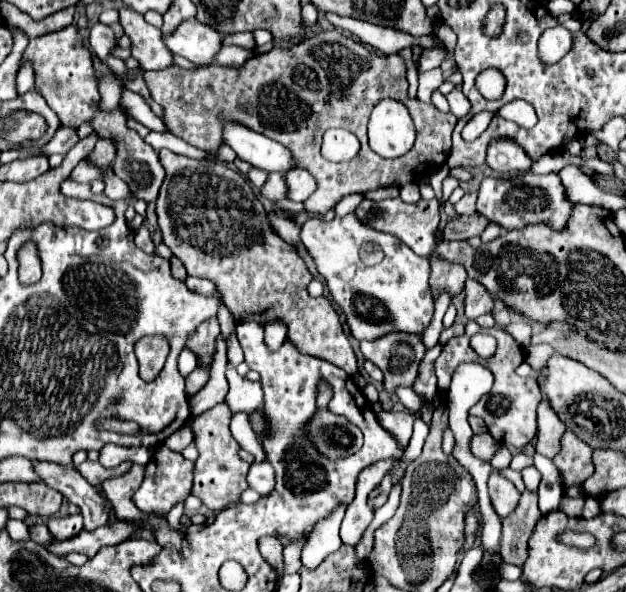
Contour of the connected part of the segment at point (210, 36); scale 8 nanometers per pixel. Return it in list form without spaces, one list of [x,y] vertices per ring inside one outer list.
[[[196,18],[184,20],[174,32],[162,36],[170,52],[188,58],[194,64],[214,64],[214,54],[220,50],[220,34]]]

